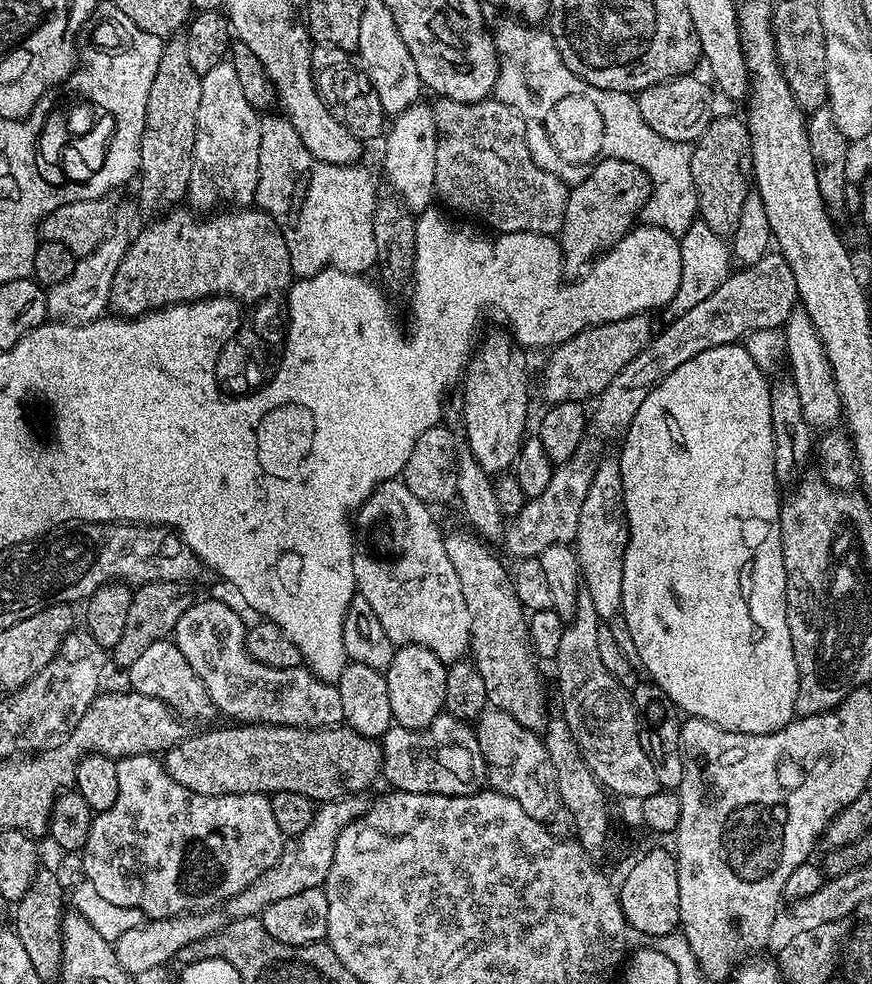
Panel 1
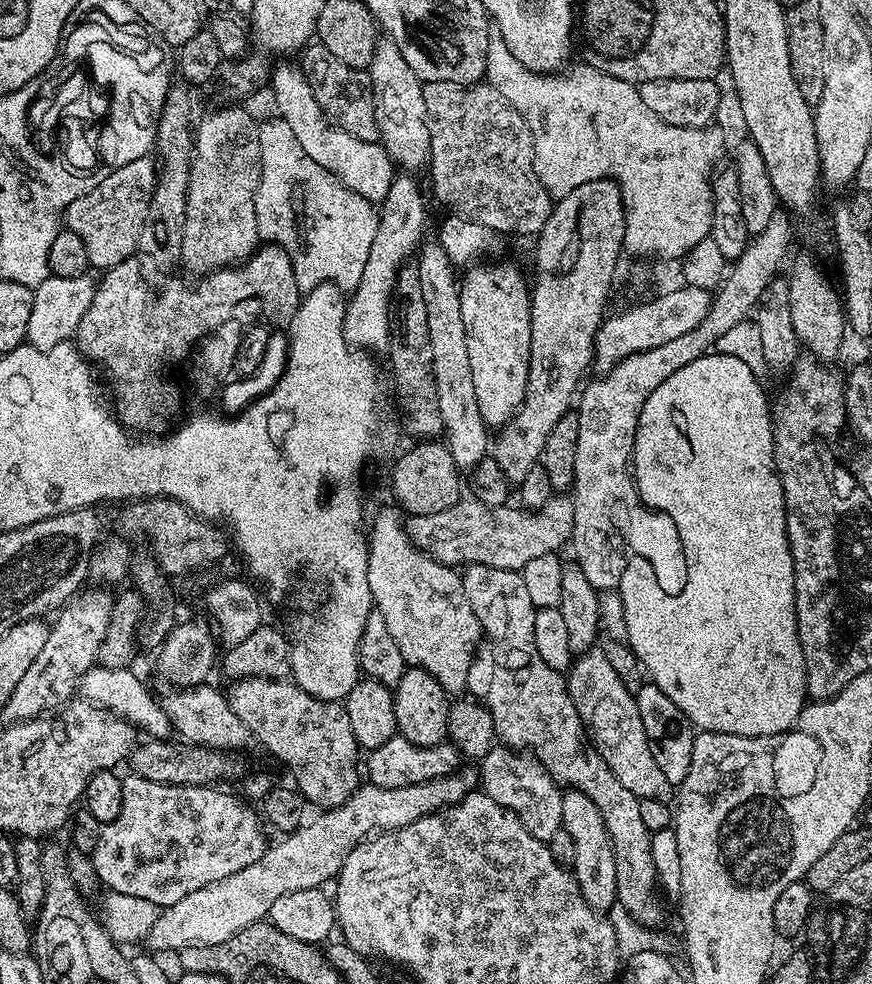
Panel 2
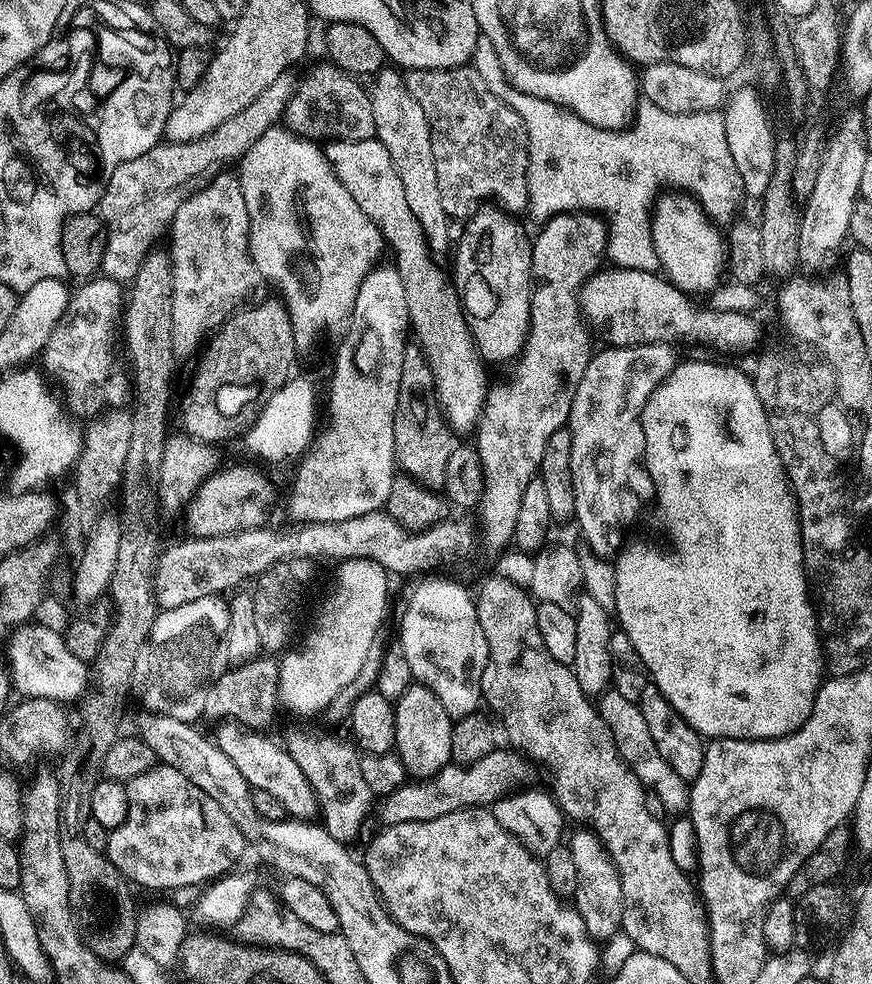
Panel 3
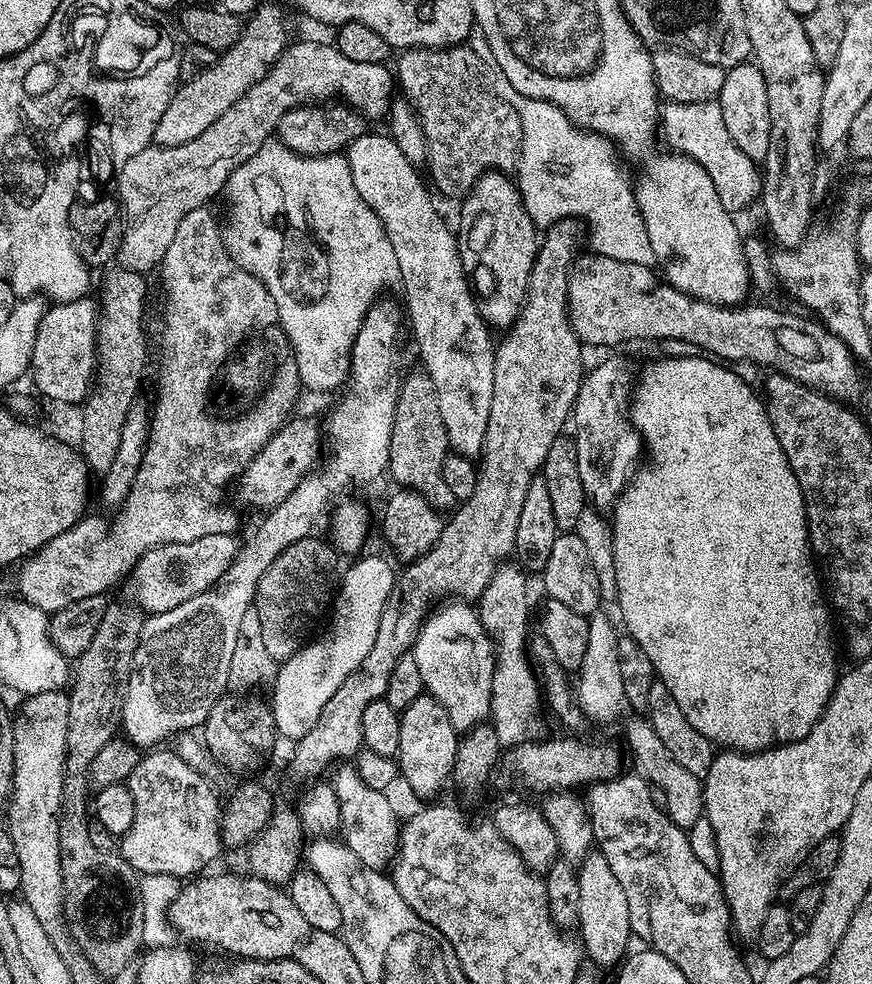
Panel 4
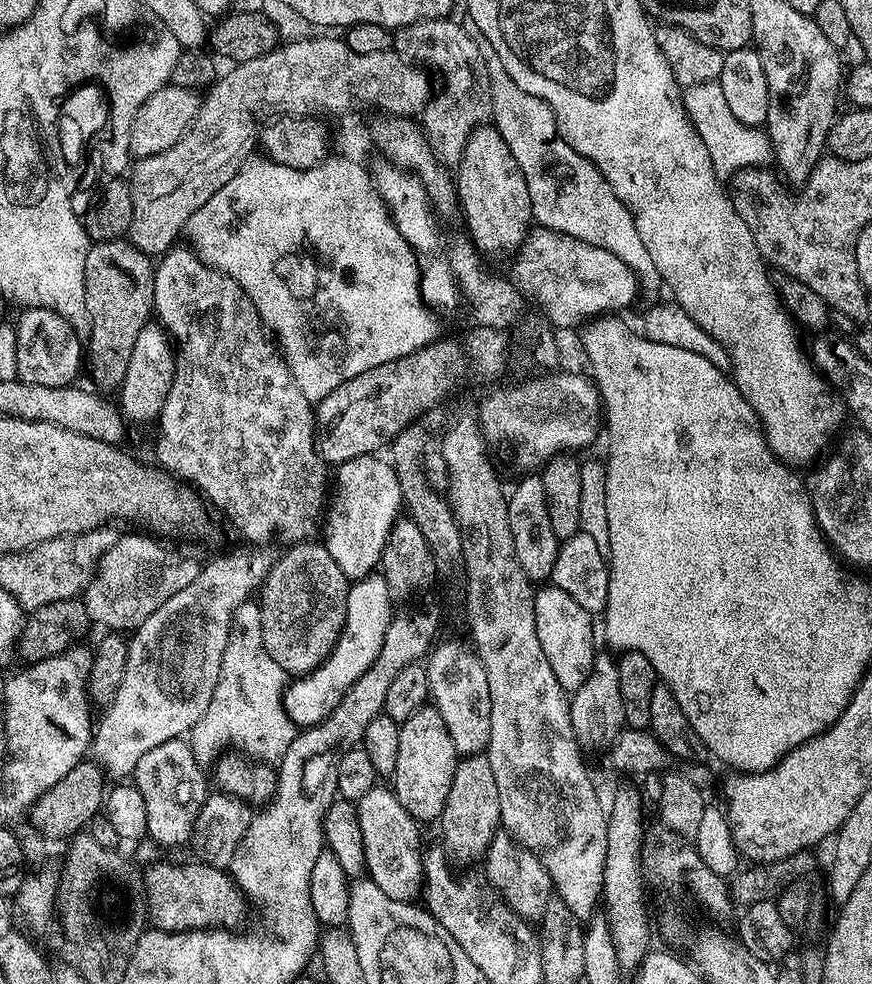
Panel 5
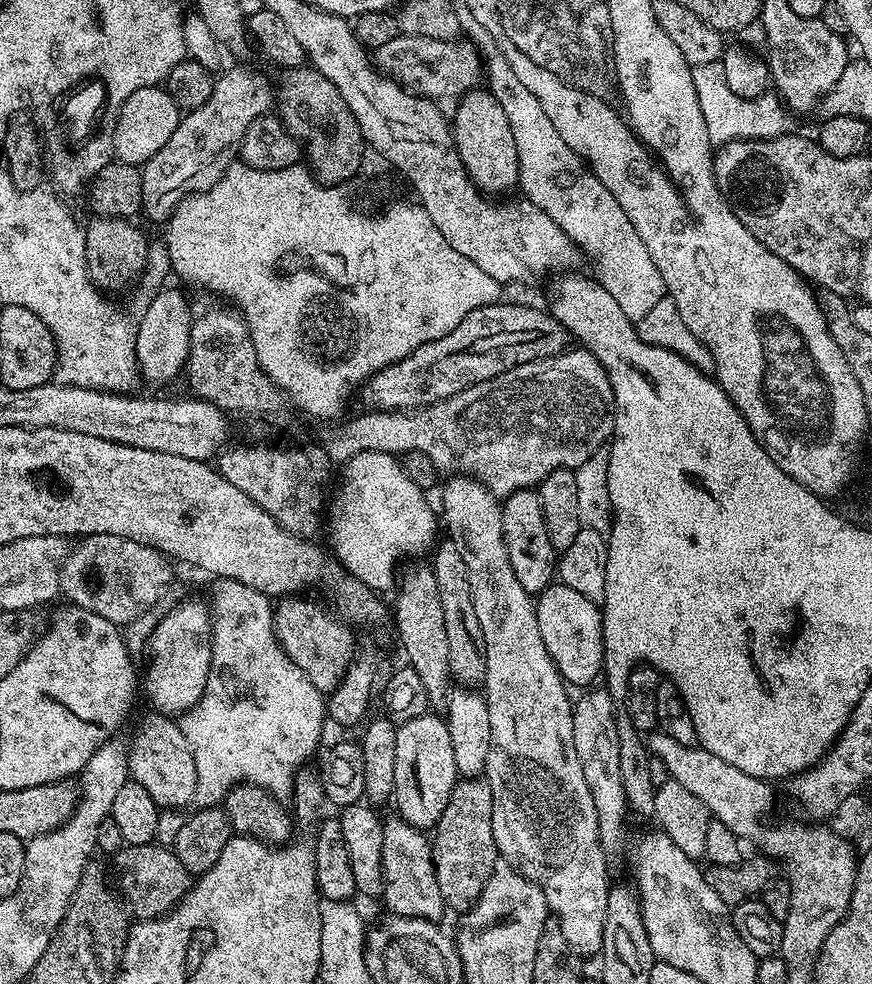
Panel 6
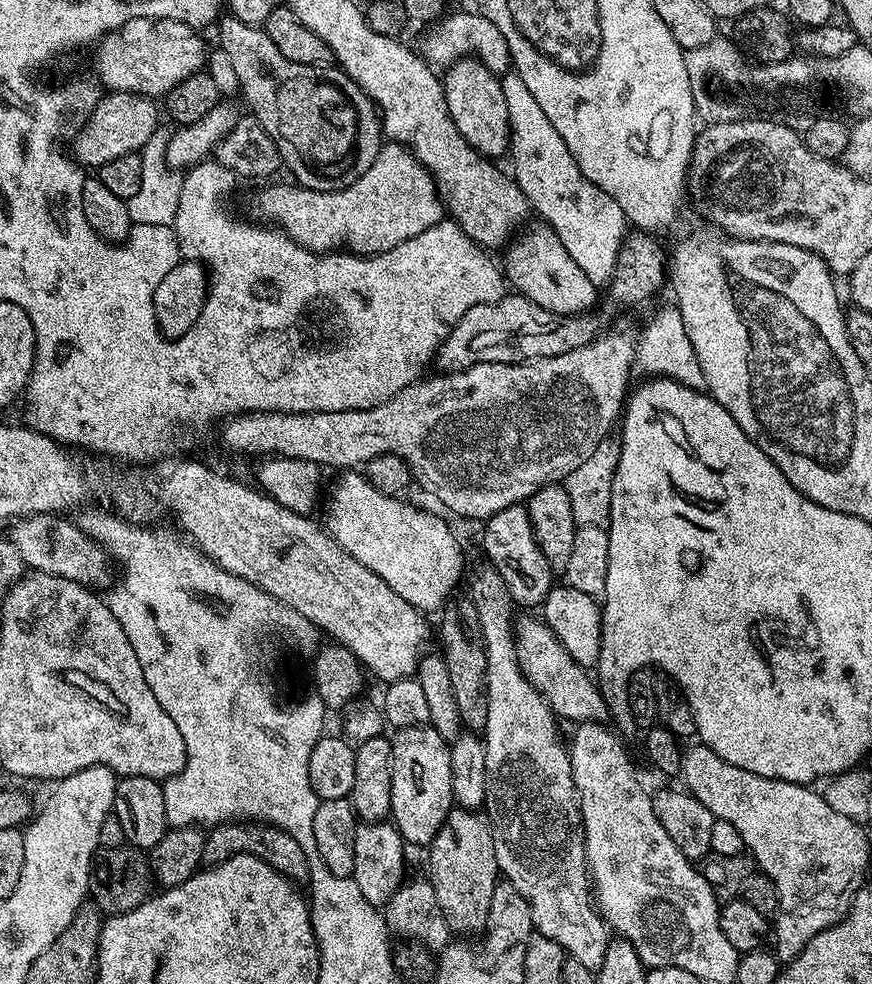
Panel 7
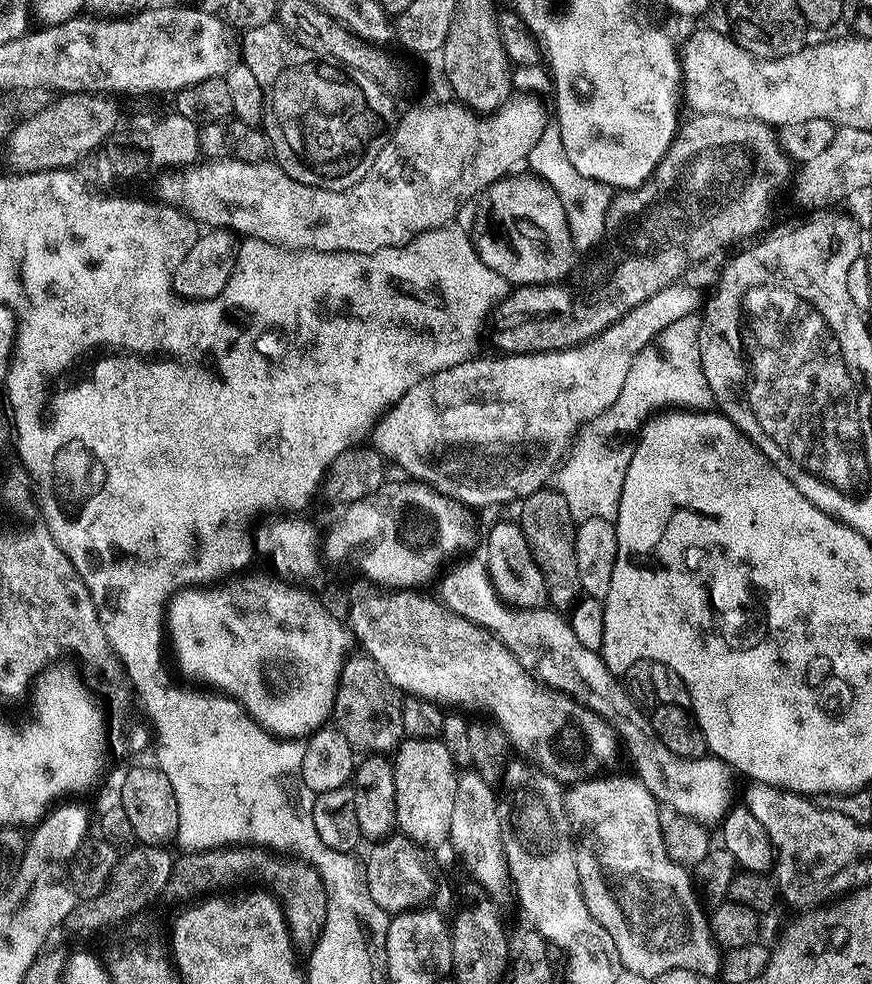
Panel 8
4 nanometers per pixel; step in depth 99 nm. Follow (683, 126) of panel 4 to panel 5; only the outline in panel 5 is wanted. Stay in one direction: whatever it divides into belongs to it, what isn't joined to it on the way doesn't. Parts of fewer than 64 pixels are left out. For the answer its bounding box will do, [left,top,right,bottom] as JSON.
[682,82,773,178]

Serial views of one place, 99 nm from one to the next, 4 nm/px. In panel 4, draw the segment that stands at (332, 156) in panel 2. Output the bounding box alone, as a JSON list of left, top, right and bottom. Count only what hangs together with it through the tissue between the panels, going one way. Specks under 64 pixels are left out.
[346,132,496,458]

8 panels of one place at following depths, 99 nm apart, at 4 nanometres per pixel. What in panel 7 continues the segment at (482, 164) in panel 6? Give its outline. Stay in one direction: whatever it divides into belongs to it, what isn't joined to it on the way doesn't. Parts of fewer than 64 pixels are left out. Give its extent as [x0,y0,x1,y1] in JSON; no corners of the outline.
[442,58,512,158]

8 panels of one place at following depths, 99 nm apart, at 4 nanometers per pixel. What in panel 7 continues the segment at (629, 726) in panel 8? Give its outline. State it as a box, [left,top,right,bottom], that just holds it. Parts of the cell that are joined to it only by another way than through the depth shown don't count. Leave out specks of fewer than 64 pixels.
[327,470,609,722]

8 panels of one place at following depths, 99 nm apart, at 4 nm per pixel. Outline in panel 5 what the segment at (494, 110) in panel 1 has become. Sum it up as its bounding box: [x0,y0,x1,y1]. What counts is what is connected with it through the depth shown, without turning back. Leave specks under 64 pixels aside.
[394,18,492,166]

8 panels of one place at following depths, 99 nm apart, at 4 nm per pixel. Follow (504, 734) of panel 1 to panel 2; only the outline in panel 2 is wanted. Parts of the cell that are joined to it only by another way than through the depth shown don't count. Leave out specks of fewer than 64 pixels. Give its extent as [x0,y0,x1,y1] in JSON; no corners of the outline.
[478,746,562,842]

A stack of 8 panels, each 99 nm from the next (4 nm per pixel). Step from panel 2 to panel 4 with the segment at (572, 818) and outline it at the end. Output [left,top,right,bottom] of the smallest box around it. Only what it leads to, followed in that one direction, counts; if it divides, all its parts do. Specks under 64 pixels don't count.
[577,850,632,966]

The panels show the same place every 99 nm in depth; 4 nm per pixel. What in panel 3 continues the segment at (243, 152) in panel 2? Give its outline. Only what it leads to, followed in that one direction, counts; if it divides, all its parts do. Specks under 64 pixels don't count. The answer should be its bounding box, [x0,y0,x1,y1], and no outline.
[170,170,262,349]

